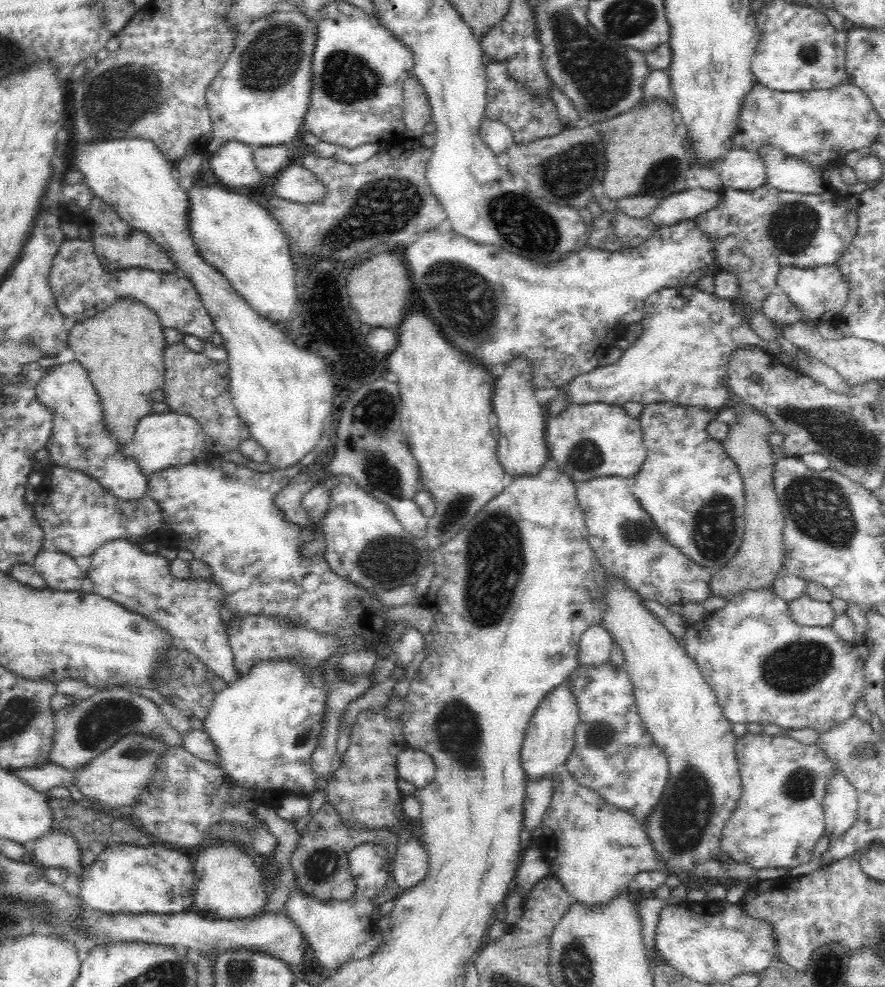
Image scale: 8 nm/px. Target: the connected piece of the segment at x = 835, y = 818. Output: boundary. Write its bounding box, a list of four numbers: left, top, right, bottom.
[823,770,858,838]

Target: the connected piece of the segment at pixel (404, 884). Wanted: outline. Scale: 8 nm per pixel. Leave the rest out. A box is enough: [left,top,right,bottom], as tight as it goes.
[390,833,429,890]

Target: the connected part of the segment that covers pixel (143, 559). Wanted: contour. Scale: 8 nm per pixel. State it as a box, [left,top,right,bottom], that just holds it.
[88,539,241,684]

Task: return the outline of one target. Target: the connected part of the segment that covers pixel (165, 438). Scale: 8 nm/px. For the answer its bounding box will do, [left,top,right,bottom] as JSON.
[123,411,205,478]

